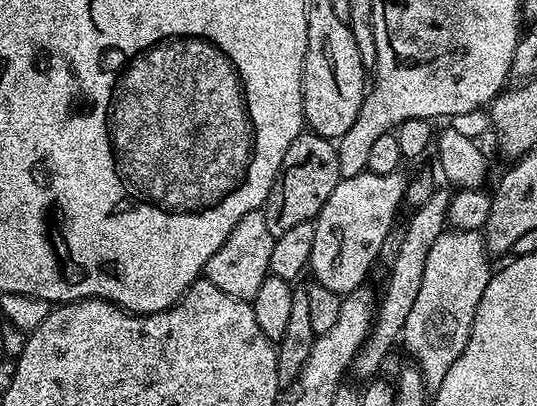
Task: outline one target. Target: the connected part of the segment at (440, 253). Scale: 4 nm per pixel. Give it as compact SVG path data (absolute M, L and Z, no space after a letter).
M445 230L429 250L425 279L413 302L413 310L409 310L409 318L405 318L401 337L402 347L411 351L414 367L423 375L428 389L437 389L445 382L449 366L453 366L467 348L477 306L493 275L493 267L487 259L487 241L479 232Z

